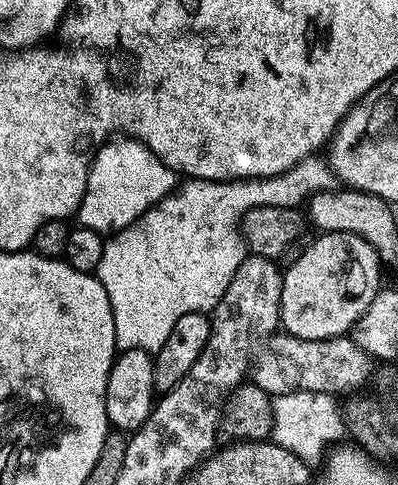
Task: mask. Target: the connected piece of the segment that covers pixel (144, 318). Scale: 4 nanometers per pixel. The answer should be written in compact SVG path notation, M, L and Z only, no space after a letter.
M320 156L304 158L268 177L181 181L138 221L111 235L104 243L102 260L94 273L110 300L117 347L121 351L155 352L166 344L170 328L182 316L216 309L246 257L241 233L245 214L259 206L299 207L313 194L333 186L334 176Z

